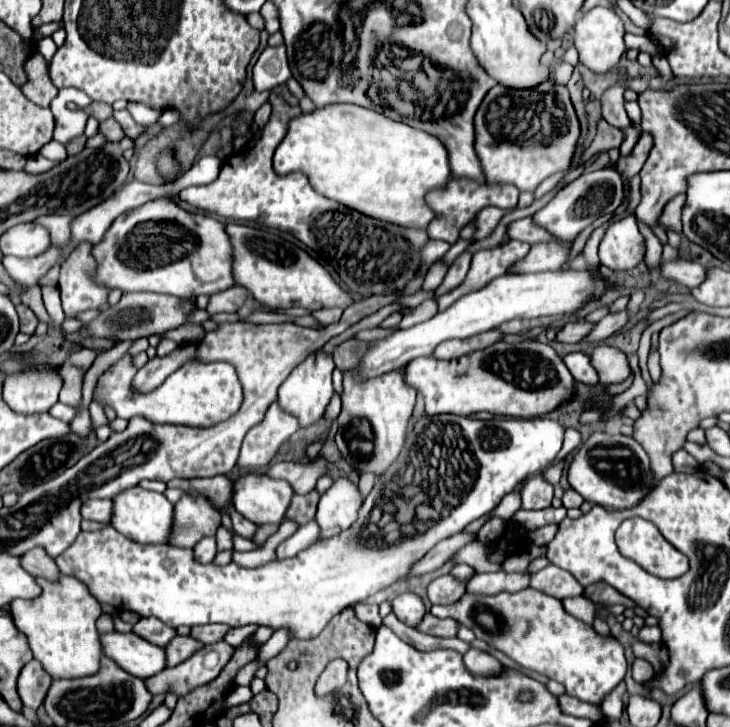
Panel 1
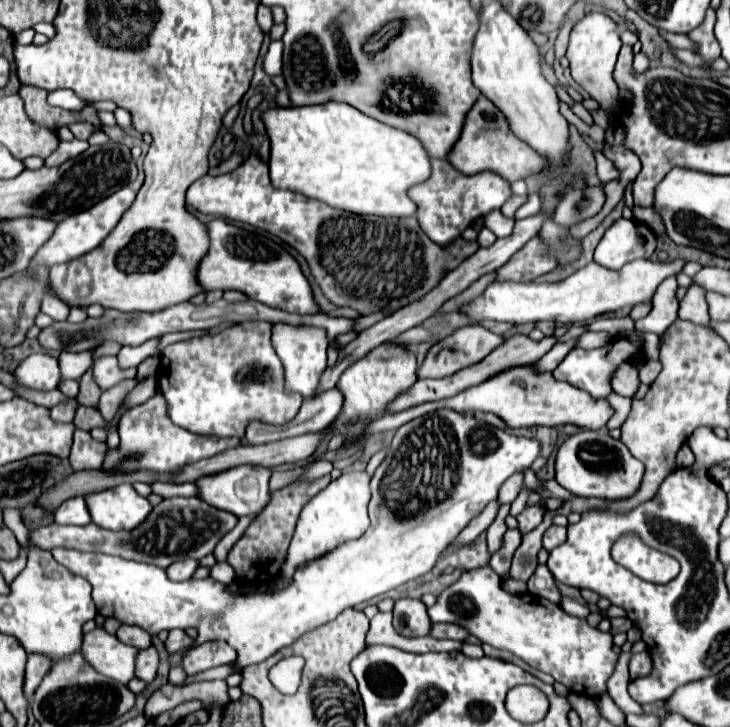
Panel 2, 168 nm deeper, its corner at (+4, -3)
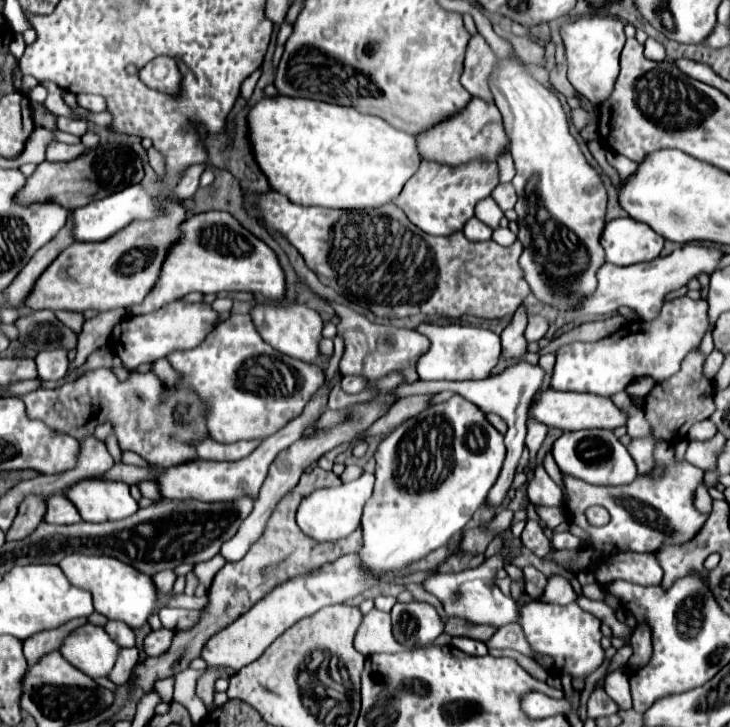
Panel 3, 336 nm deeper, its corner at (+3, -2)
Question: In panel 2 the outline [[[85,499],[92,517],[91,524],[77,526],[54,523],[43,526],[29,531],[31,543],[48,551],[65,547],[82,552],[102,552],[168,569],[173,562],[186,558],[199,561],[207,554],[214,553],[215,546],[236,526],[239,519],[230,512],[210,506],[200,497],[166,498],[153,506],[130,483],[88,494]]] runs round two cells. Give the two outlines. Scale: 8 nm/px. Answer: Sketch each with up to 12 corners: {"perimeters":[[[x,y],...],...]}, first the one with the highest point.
{"perimeters":[[[130,483],[88,494],[92,523],[140,527],[153,509]],[[200,497],[153,506],[140,527],[29,531],[33,545],[102,552],[168,569],[199,561],[236,526]]]}

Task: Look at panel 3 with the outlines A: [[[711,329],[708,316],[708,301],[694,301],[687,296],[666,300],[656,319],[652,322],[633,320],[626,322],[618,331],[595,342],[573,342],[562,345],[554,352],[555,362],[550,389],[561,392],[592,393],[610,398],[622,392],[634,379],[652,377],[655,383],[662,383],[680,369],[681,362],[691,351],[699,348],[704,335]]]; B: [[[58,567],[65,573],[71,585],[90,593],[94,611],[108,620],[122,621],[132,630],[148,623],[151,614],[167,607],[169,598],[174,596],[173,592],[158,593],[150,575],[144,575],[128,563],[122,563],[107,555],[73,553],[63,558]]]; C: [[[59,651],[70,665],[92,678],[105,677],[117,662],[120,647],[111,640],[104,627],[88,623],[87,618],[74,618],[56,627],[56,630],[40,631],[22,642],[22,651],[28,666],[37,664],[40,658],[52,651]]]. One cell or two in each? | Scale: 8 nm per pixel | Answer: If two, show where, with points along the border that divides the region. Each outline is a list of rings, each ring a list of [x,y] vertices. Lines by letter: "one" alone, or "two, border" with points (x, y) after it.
A: one
B: one
C: two, border (87, 623), (85, 622), (74, 629), (60, 643), (58, 649)

